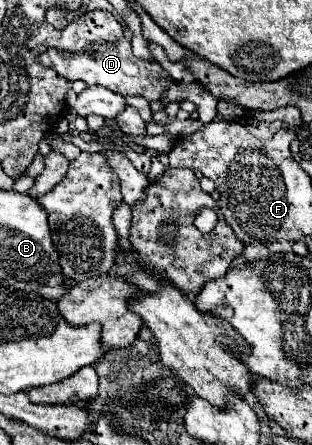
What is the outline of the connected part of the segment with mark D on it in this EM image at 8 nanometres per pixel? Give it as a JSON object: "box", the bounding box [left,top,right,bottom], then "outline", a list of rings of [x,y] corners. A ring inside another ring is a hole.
{"box":[37,26,173,102],"outline":[[[123,26],[123,38],[117,40],[115,44],[99,44],[83,52],[61,52],[61,50],[45,50],[43,54],[37,56],[37,60],[53,68],[59,76],[67,80],[83,80],[87,86],[105,86],[113,92],[119,92],[123,96],[143,96],[149,102],[161,100],[161,90],[165,92],[171,84],[173,78],[167,74],[167,70],[161,68],[159,62],[155,60],[141,60],[135,58],[131,52],[131,30]],[[163,70],[163,78],[161,78]],[[163,84],[163,88],[161,88]]]}

